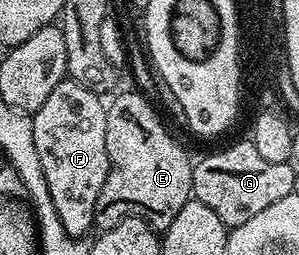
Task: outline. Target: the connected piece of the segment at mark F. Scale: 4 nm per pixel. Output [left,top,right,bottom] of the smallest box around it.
[31,79,110,238]

